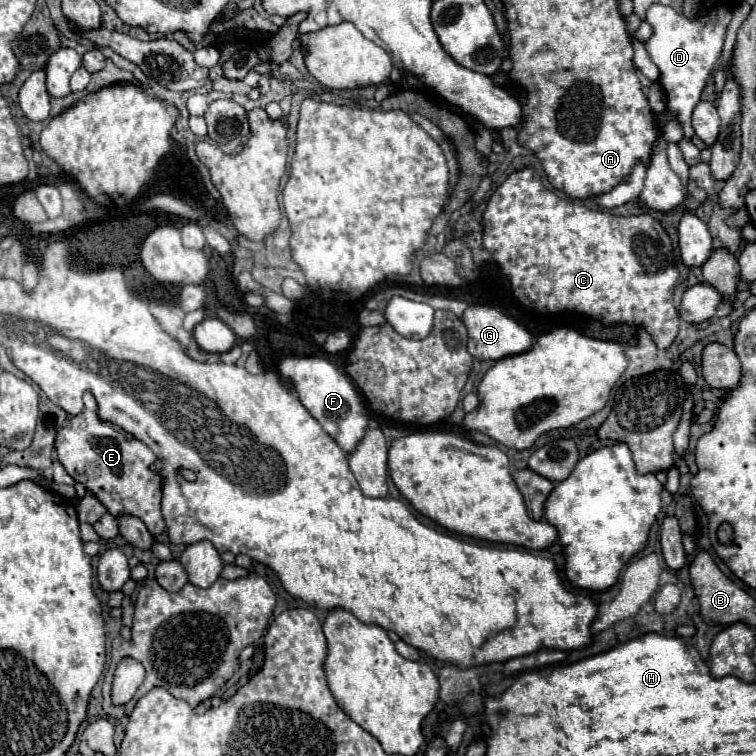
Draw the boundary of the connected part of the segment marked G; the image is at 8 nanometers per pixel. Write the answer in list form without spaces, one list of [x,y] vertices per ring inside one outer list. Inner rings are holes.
[[[474,304],[468,306],[462,314],[462,322],[468,330],[468,352],[478,360],[500,360],[506,356],[522,354],[532,346],[532,334],[522,328],[516,320],[508,318],[500,310],[486,306],[486,304]]]

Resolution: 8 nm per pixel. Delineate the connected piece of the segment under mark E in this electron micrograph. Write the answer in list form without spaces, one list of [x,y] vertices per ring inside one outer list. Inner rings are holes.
[[[84,392],[84,410],[82,414],[70,416],[68,424],[60,428],[56,436],[58,460],[66,472],[80,484],[86,486],[98,500],[108,508],[112,516],[132,514],[144,520],[152,536],[158,536],[166,530],[164,518],[160,514],[160,496],[162,496],[162,476],[152,470],[158,460],[156,454],[132,434],[126,434],[120,426],[98,418],[96,398],[90,392]]]

